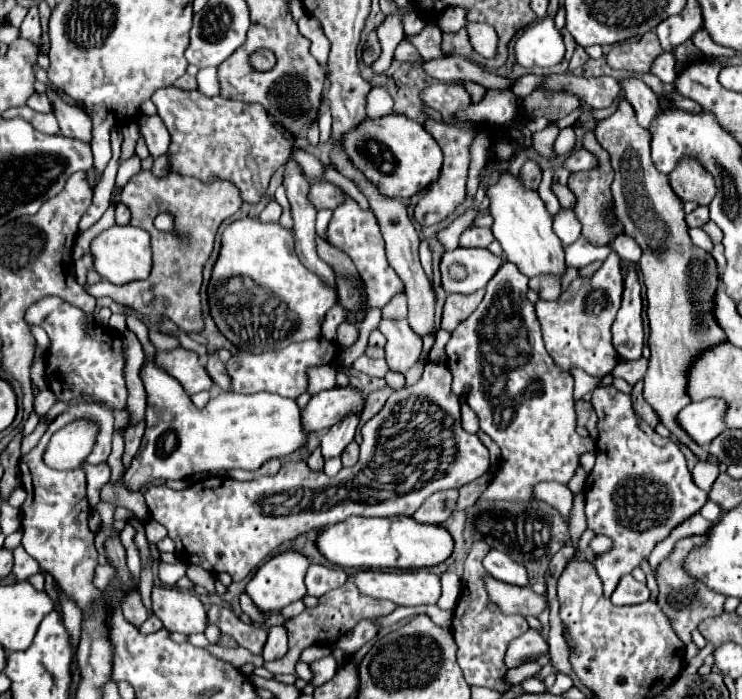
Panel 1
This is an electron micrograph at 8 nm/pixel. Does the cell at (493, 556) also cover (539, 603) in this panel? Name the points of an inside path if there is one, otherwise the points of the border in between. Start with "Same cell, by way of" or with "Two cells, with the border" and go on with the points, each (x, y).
Two cells, with the border (489, 576), (494, 577), (495, 579), (497, 579), (497, 581), (509, 583), (509, 585), (516, 585), (517, 587), (526, 587), (531, 585)

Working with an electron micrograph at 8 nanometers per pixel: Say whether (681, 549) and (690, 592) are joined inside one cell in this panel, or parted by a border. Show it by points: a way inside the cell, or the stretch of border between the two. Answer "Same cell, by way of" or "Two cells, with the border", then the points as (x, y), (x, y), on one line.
Same cell, by way of (675, 582)

